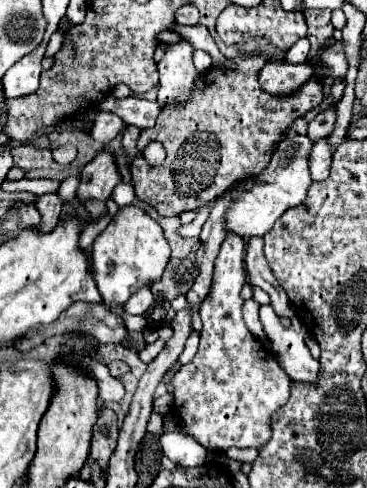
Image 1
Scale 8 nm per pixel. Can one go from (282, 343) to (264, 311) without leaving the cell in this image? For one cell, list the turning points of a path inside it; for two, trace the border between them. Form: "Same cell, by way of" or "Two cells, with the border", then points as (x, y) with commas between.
Same cell, by way of (272, 328)

